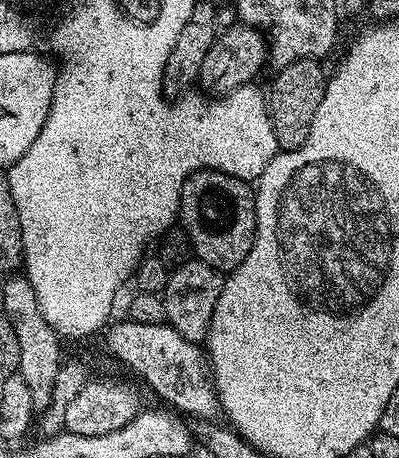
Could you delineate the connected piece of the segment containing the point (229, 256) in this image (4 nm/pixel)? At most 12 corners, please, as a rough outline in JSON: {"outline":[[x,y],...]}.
{"outline":[[218,169],[183,183],[196,260],[232,273],[253,246],[254,186]]}

